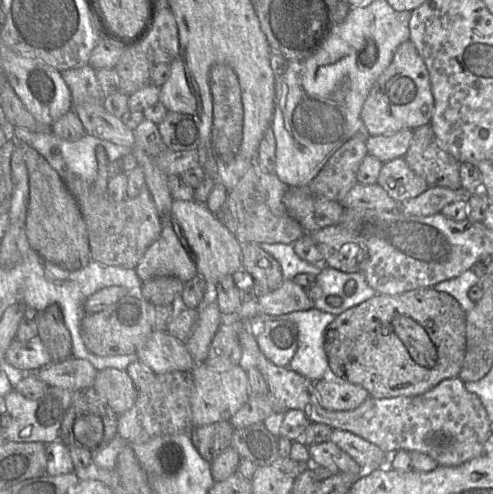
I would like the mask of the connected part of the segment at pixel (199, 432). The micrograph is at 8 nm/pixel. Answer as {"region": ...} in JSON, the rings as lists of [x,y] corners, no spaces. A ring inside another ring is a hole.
{"region":[[[219,421],[194,427],[190,432],[190,437],[200,456],[210,463],[224,450],[231,447],[234,430],[230,422]]]}

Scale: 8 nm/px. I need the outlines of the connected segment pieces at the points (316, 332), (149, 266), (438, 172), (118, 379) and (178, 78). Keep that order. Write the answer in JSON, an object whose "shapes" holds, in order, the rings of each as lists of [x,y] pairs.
{"shapes":[[[[312,308],[279,316],[258,316],[245,321],[252,330],[258,330],[272,320],[289,320],[298,327],[298,347],[288,368],[312,382],[329,375],[328,359],[324,350],[324,331],[336,316]]],[[[173,226],[163,228],[160,237],[147,249],[139,262],[136,273],[142,282],[159,276],[172,276],[184,283],[198,274],[190,246],[174,231]]],[[[430,123],[414,129],[412,135],[403,157],[408,166],[425,180],[428,187],[461,188],[461,163],[438,146]]],[[[116,368],[99,370],[92,389],[118,415],[128,411],[138,397],[138,390],[128,373]]],[[[178,57],[169,65],[170,76],[160,87],[159,102],[168,111],[195,115],[197,102],[189,89],[182,60]]]]}

